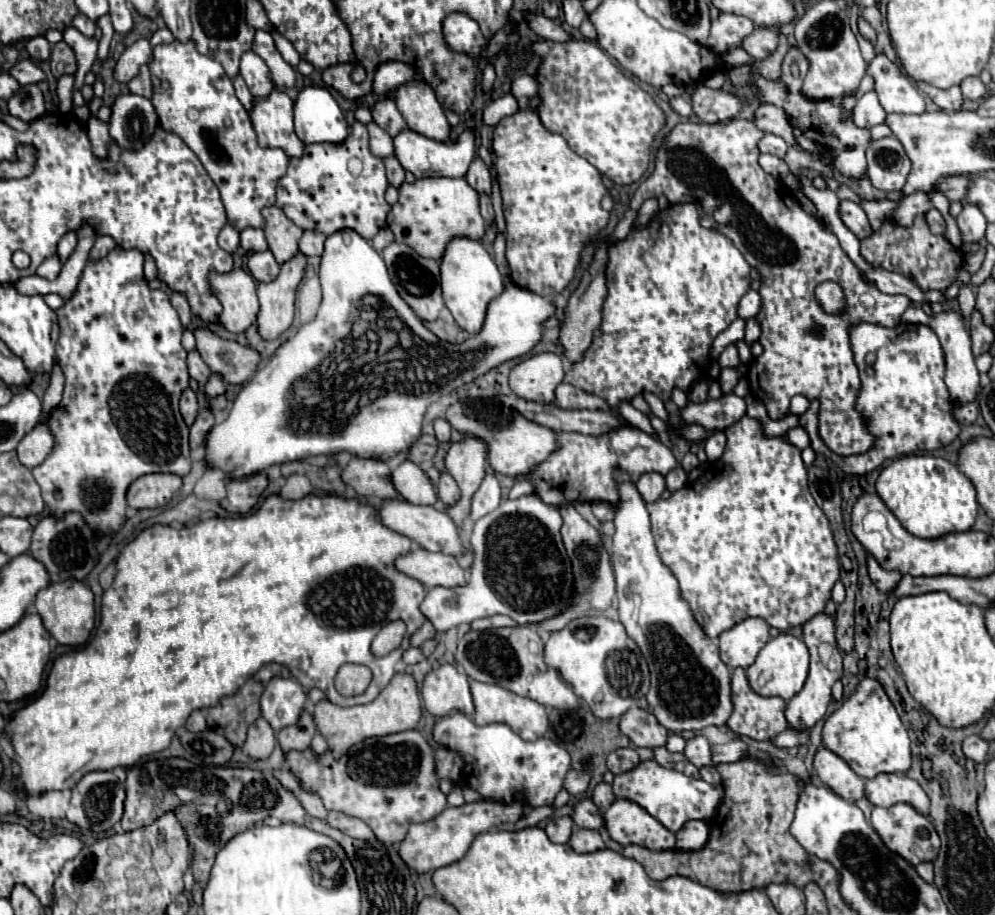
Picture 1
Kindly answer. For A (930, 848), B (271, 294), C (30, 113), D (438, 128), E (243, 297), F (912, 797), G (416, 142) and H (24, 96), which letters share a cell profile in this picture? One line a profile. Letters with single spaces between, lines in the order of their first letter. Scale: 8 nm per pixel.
A
B
C H
D
E
F
G

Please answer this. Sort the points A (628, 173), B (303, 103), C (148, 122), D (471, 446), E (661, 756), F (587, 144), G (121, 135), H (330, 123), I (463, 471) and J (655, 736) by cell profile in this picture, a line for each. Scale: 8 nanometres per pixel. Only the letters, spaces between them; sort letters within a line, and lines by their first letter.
A F
B H
C G
D I
E
J

